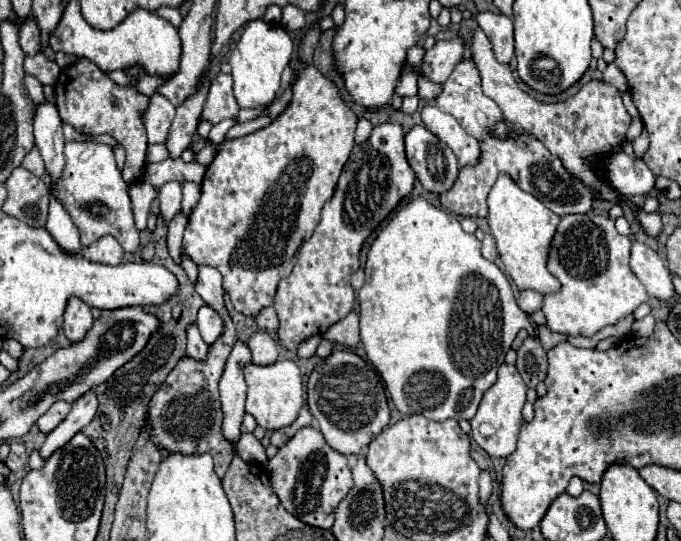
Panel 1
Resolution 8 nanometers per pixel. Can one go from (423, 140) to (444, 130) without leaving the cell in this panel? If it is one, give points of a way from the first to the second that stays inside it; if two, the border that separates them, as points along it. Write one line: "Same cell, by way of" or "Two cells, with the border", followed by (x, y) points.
Two cells, with the border (424, 126), (453, 150), (453, 154), (457, 157), (460, 167)

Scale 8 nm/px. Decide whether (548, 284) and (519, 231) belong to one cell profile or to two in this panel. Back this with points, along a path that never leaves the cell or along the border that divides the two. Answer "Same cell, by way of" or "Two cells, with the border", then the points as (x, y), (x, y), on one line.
Same cell, by way of (530, 257)

